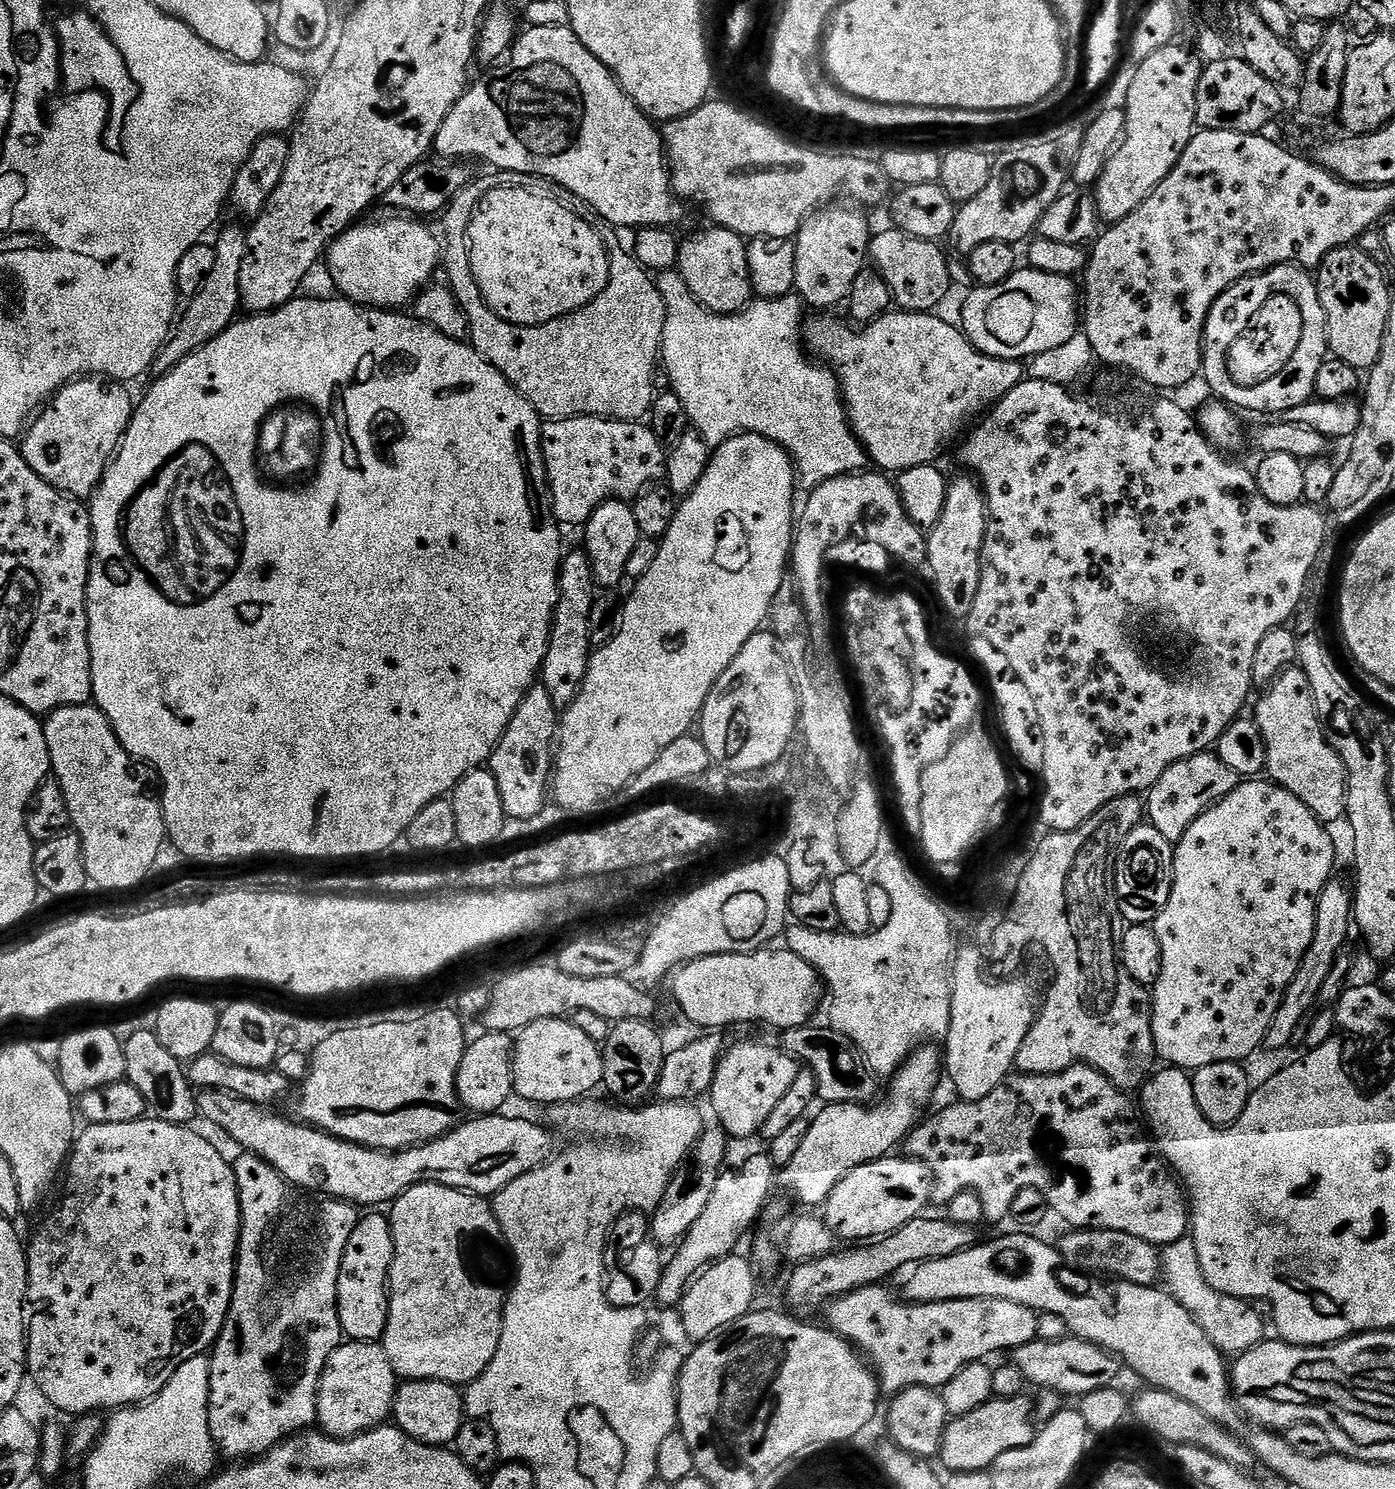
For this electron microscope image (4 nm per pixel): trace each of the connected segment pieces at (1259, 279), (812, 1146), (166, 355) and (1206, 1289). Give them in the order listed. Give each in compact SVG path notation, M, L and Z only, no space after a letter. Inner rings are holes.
M1279 264L1266 269L1265 272L1243 276L1241 280L1231 284L1223 296L1216 299L1204 323L1204 349L1200 367L1202 380L1208 383L1215 399L1223 400L1225 404L1237 410L1245 408L1248 412L1283 414L1286 410L1294 410L1294 406L1302 406L1313 399L1318 370L1322 370L1324 361L1329 359L1329 356L1326 314L1322 310L1313 273L1294 264ZM1269 292L1291 292L1292 296L1296 296L1304 311L1303 339L1298 342L1298 347L1287 353L1288 361L1273 376L1265 375L1260 385L1254 388L1237 388L1236 384L1228 380L1228 375L1225 375L1224 352L1228 344L1235 339L1236 333L1244 328L1248 316L1256 310L1259 303L1263 303Z
M929 1042L915 1048L908 1055L904 1060L904 1065L890 1077L889 1084L892 1085L889 1086L888 1097L884 1101L881 1099L871 1106L868 1104L824 1104L821 1112L816 1117L815 1115L811 1117L806 1130L806 1138L802 1138L802 1146L798 1146L798 1154L794 1154L794 1158L790 1158L790 1162L779 1169L779 1187L781 1189L784 1187L794 1199L801 1200L804 1204L823 1206L830 1198L834 1186L838 1186L838 1182L842 1182L842 1178L846 1178L850 1170L889 1155L895 1149L892 1147L899 1140L901 1143L916 1127L922 1116L920 1111L931 1102L932 1095L935 1094L936 1087L940 1084L940 1076L942 1080L942 1052L941 1049L939 1052L936 1048L939 1047Z
M242 227L219 229L220 237L214 240L216 257L214 258L214 270L204 280L200 293L191 297L188 304L183 305L178 316L178 323L173 327L170 337L164 343L164 348L156 355L152 363L151 371L157 377L165 376L178 362L182 362L190 354L197 352L206 342L218 338L237 319L240 307L240 275L242 274L242 258L246 258L246 246L248 245L248 233Z
M1191 1238L1179 1240L1163 1249L1162 1280L1163 1283L1168 1283L1165 1285L1167 1291L1172 1293L1172 1297L1196 1319L1198 1326L1202 1326L1202 1330L1208 1335L1210 1342L1214 1342L1218 1351L1225 1354L1239 1354L1264 1343L1266 1333L1263 1318L1252 1309L1255 1307L1249 1301L1222 1294L1214 1290L1210 1282L1206 1282Z

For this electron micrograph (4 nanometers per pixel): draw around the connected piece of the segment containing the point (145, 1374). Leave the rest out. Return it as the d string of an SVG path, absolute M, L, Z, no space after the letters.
M145 1118L143 1120L135 1120L134 1122L121 1122L115 1124L115 1126L88 1124L85 1129L84 1133L81 1131L75 1137L71 1155L67 1159L66 1174L68 1172L68 1193L61 1198L60 1205L41 1222L40 1229L32 1236L32 1244L30 1240L26 1248L28 1254L28 1298L26 1301L28 1363L26 1365L26 1372L27 1375L32 1376L35 1382L38 1382L39 1389L49 1398L51 1407L57 1413L58 1411L65 1412L66 1415L72 1416L71 1418L84 1417L89 1414L100 1414L103 1413L103 1408L115 1410L153 1400L162 1390L162 1386L166 1386L166 1382L170 1382L174 1370L178 1370L178 1366L182 1366L182 1362L190 1362L190 1358L205 1355L211 1349L216 1339L220 1336L220 1331L224 1329L224 1323L232 1305L232 1287L236 1281L236 1251L240 1245L240 1203L238 1202L238 1186L236 1185L236 1175L232 1169L232 1164L206 1137L199 1136L194 1130L195 1127L162 1122L155 1118Z

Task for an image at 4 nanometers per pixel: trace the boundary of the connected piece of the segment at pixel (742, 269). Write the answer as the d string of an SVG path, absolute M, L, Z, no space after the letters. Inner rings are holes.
M708 226L705 232L690 237L688 241L685 239L680 245L678 271L698 303L712 312L739 314L754 299L748 244L745 237L725 228Z

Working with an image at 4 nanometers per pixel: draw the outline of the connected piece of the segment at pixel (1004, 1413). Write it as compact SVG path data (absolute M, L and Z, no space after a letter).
M1027 1395L1015 1396L1009 1400L993 1398L988 1403L978 1406L978 1410L970 1410L970 1414L962 1414L949 1419L948 1429L944 1432L944 1441L940 1447L939 1459L944 1460L949 1473L982 1472L991 1469L992 1463L1002 1454L1010 1450L1018 1450L1022 1446L1030 1446L1030 1442L1038 1433L1038 1424L1034 1419L1034 1404Z

